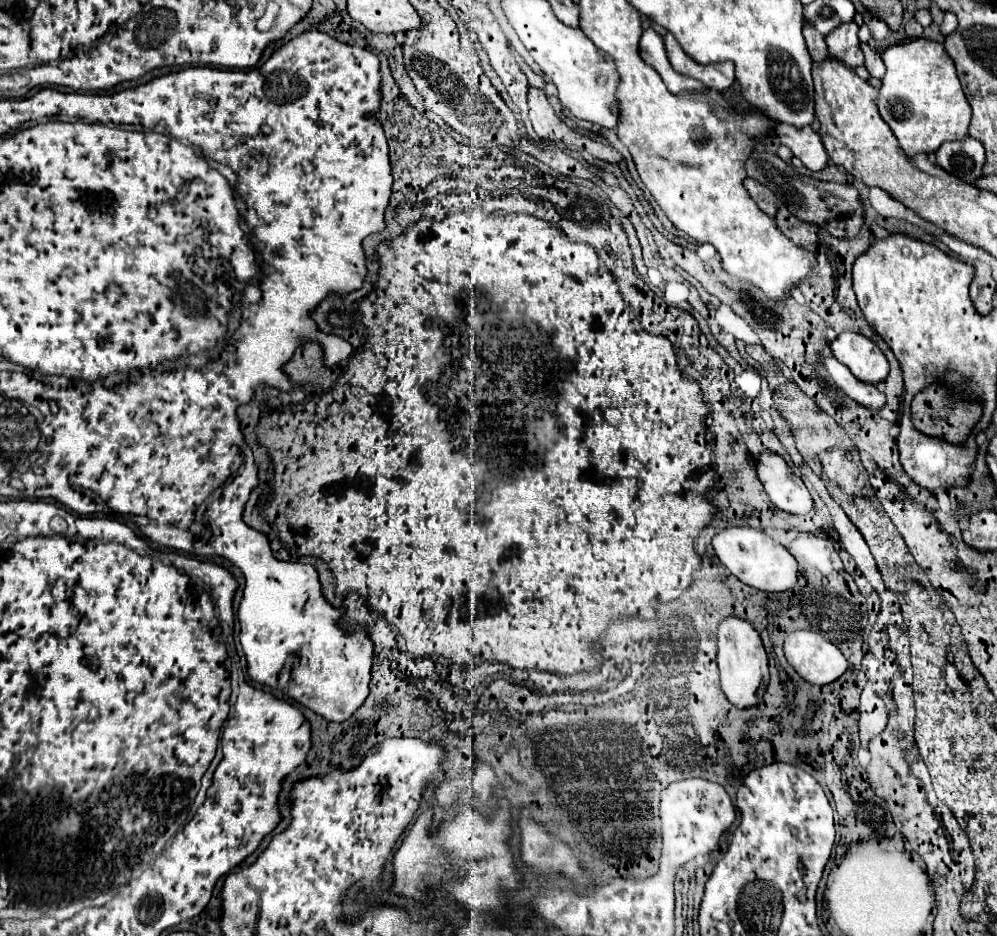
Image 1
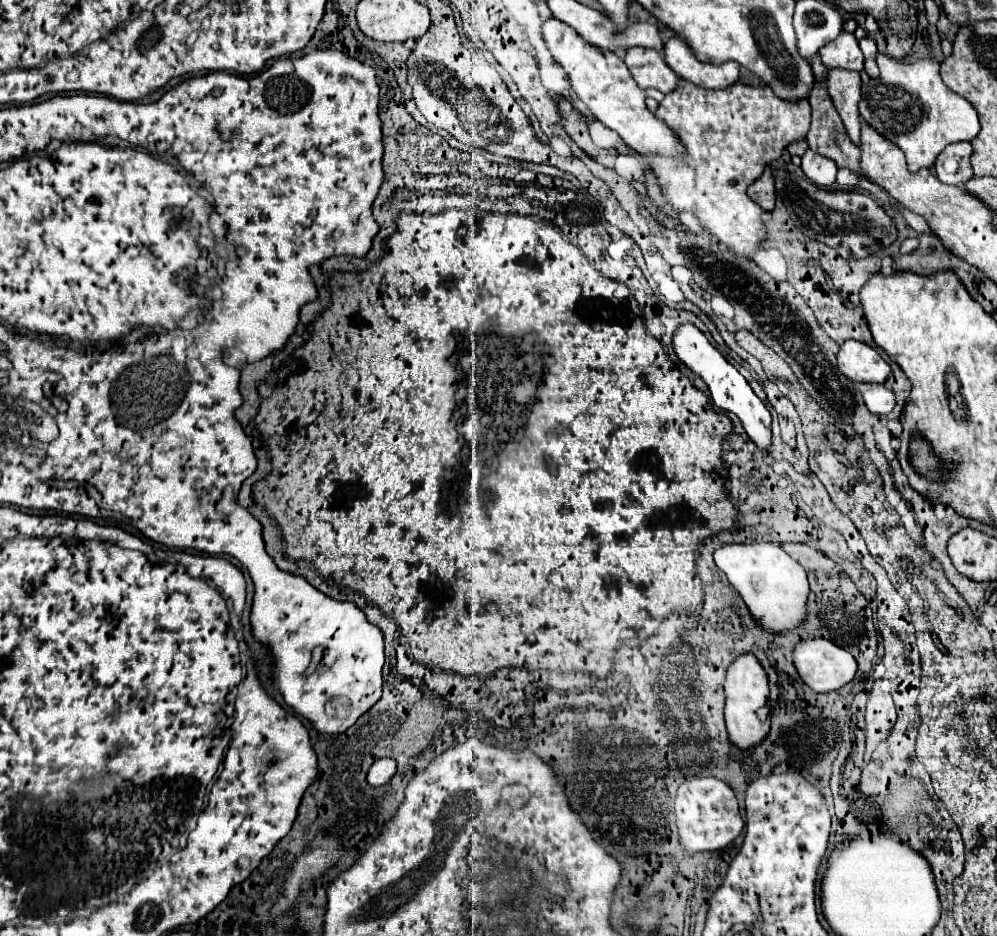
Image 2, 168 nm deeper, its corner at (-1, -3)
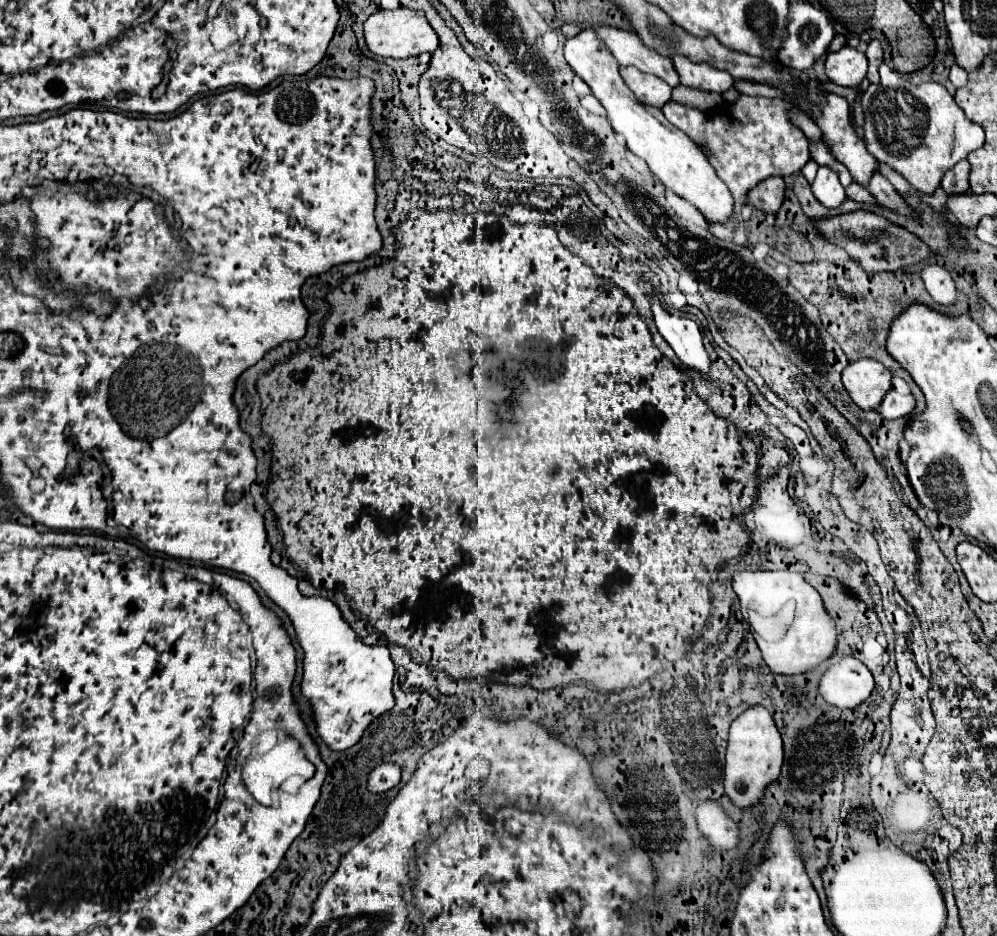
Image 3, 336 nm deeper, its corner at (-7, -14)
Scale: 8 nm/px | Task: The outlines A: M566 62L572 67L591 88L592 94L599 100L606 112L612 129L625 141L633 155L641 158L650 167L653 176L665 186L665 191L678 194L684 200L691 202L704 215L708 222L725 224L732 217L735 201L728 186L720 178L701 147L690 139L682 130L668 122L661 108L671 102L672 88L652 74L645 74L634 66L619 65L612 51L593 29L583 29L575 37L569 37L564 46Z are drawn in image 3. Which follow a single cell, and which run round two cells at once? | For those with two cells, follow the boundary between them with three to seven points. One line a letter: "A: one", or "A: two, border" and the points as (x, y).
A: two, border (619, 65), (619, 76), (633, 95), (646, 105), (660, 108)

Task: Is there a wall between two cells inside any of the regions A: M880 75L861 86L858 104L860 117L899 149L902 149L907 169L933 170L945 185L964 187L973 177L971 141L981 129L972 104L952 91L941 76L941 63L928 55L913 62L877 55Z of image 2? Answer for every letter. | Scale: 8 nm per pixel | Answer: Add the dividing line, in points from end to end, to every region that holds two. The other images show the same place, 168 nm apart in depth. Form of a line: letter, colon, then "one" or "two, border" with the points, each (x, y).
A: two, border (970, 141), (961, 140), (946, 146), (937, 155), (932, 168)

